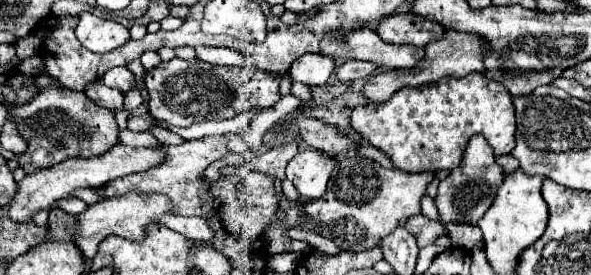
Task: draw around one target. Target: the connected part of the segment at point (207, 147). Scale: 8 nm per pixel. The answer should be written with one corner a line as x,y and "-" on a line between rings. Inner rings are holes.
204,137
200,141
186,141
182,145
162,145
162,149
168,149
168,157
164,159
164,165
156,165
156,169
146,169
110,181
110,185
104,185
102,189
98,189
98,193
104,199
122,197
124,193
164,193
166,197
172,197
172,205
176,205
176,215
208,213
212,209
212,195
208,187
202,187
200,173
204,173
204,169
212,161
220,159
220,155
228,151
224,137

